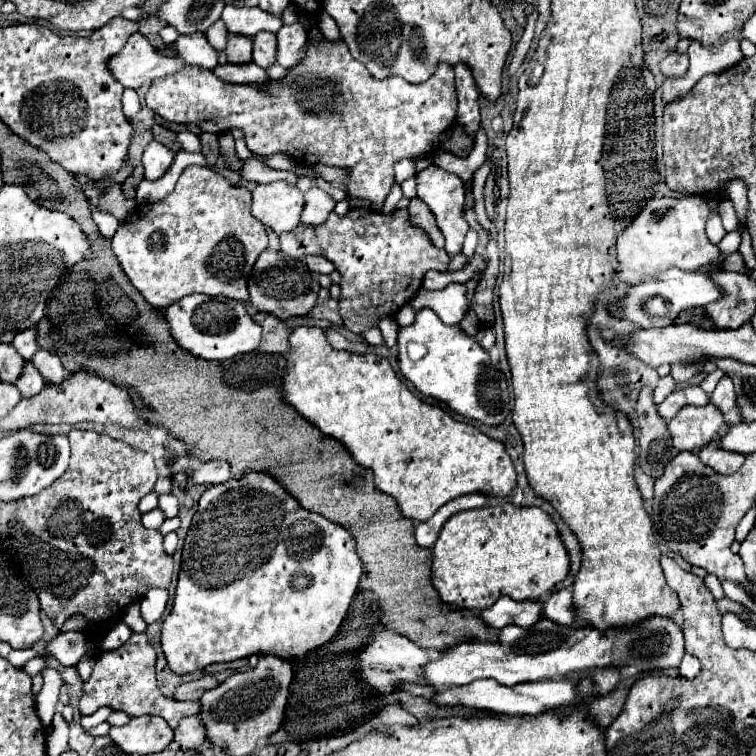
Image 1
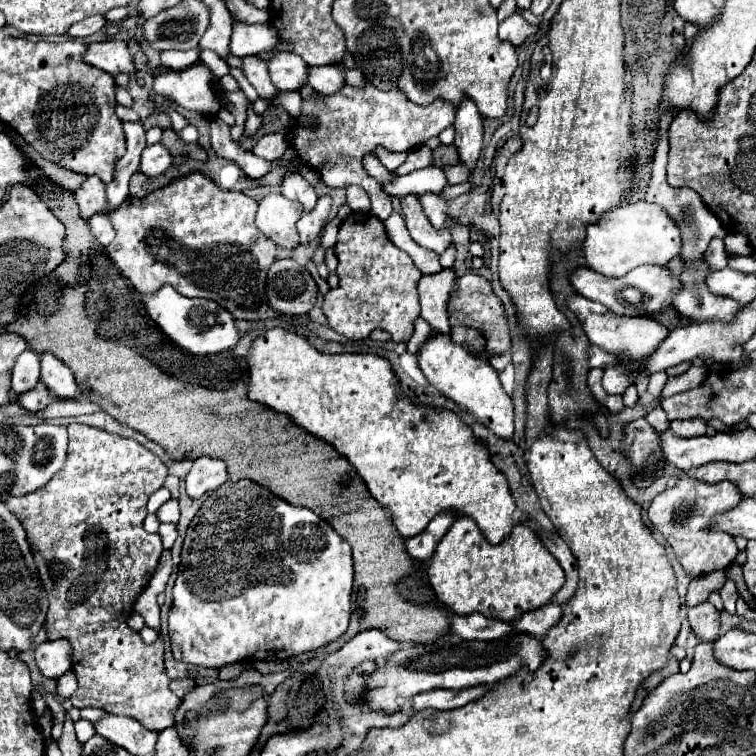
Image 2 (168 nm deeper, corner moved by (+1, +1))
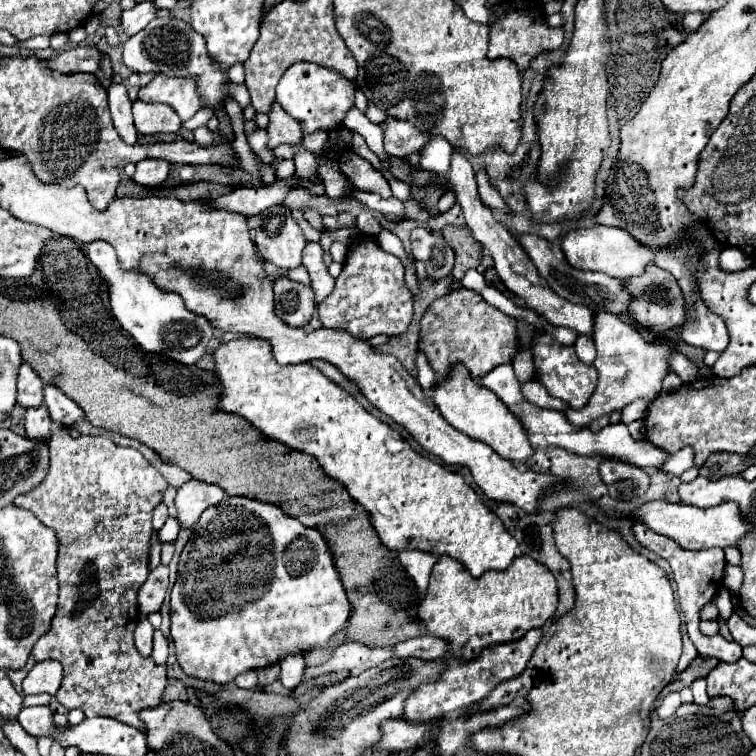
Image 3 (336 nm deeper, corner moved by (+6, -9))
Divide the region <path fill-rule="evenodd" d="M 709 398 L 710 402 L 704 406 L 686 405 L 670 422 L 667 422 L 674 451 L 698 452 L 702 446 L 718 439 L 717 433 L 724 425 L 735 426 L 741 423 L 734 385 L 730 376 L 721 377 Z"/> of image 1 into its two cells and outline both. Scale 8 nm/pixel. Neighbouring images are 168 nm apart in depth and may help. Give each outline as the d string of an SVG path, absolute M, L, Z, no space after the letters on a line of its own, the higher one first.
M730 376L721 377L709 398L710 402L724 413L727 424L735 426L741 423L741 416L736 405L734 385Z
M711 402L704 406L686 405L670 422L667 422L671 444L676 452L698 452L702 446L716 441L718 431L726 424L724 413Z

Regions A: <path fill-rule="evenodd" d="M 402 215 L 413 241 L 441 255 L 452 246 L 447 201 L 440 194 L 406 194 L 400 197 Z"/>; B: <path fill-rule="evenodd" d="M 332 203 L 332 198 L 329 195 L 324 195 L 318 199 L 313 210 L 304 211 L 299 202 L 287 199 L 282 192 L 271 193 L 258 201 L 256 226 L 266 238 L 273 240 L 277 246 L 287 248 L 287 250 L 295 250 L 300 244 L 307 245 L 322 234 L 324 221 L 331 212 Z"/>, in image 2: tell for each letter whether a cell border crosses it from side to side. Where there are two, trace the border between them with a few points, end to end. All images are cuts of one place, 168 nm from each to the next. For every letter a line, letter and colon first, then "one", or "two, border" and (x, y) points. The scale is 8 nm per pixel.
A: two, border (418, 196), (421, 210), (428, 221), (435, 228), (448, 228)
B: two, border (304, 211), (295, 224), (300, 243)

